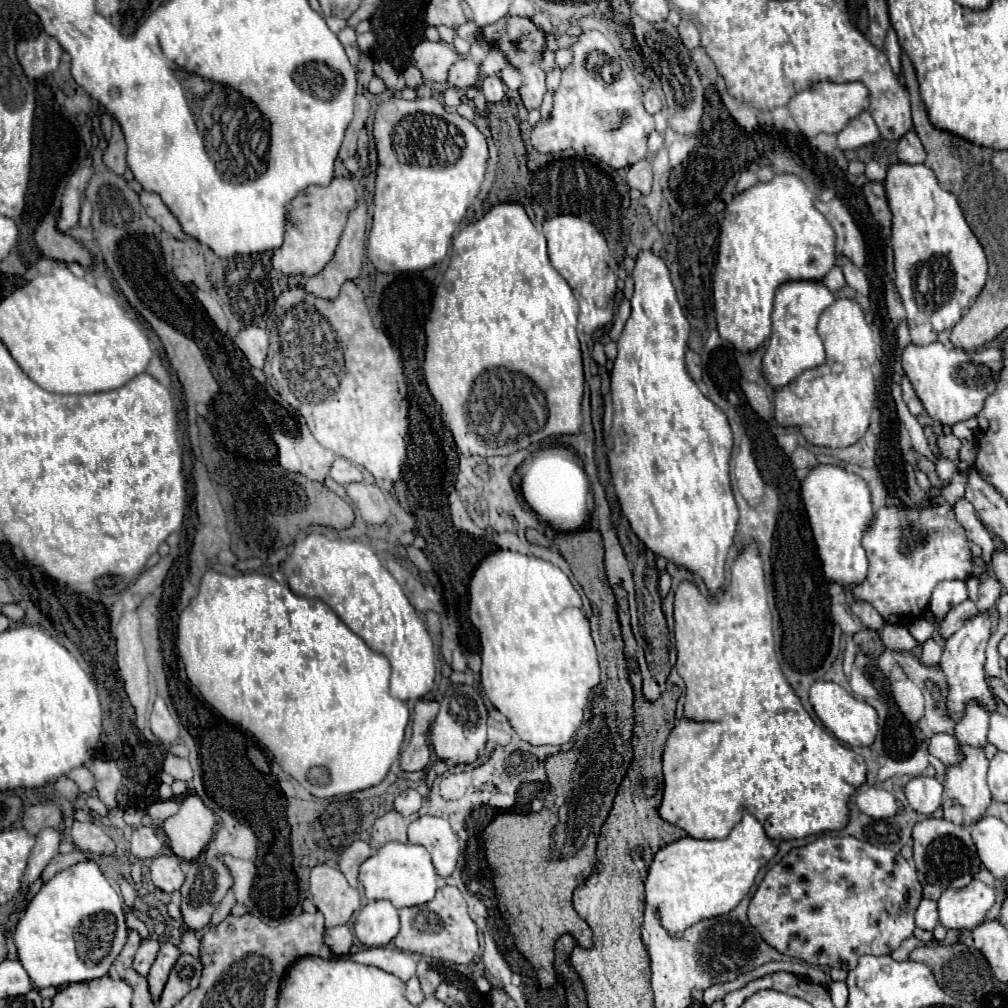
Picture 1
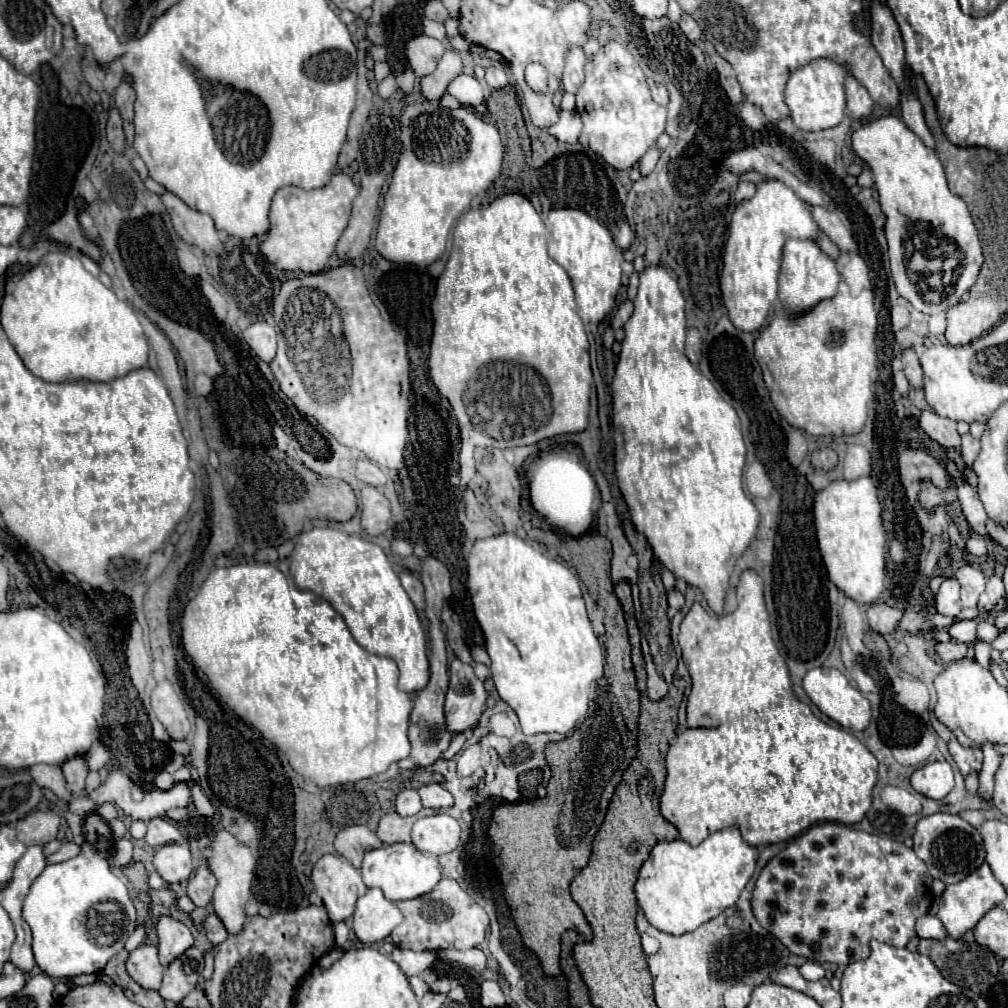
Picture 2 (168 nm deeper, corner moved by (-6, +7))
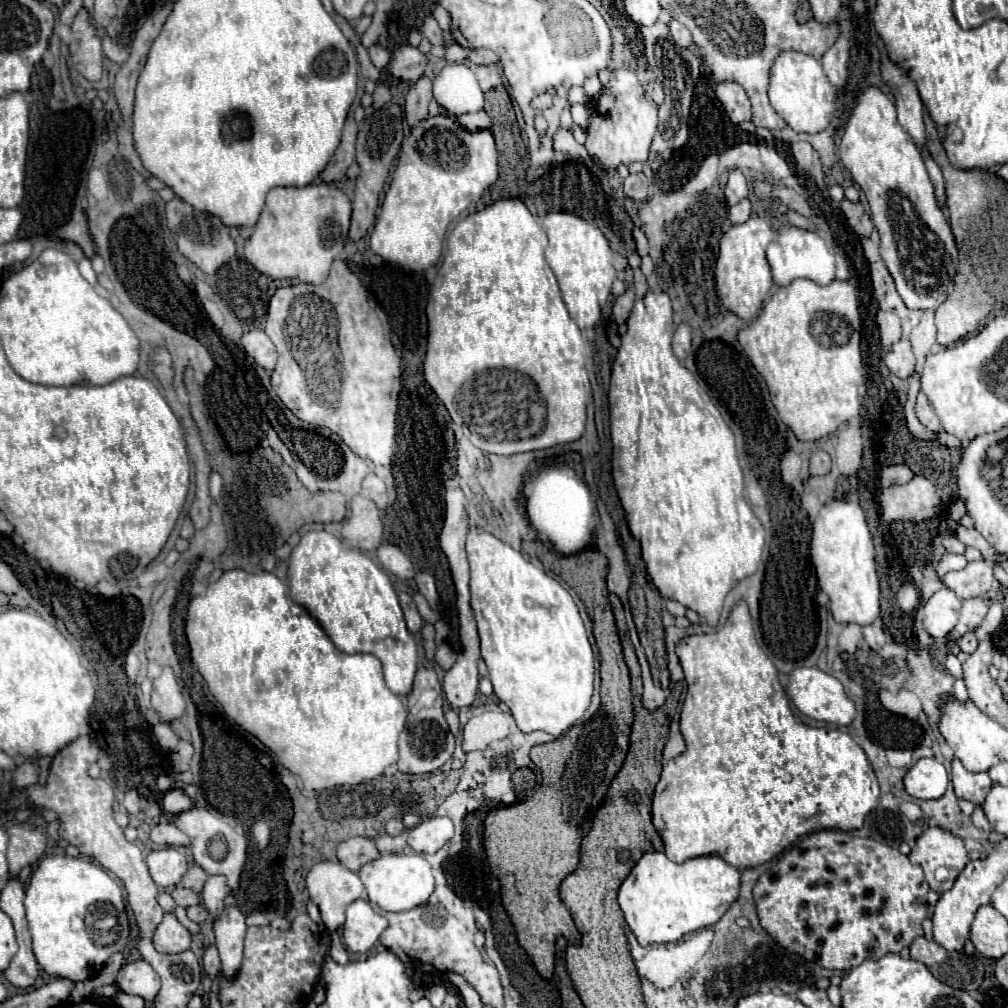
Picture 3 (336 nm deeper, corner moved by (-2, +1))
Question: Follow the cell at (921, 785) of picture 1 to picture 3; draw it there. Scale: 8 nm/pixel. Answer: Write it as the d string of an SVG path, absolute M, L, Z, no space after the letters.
M918 759L904 775L904 787L916 799L938 799L948 787L946 769L936 759Z

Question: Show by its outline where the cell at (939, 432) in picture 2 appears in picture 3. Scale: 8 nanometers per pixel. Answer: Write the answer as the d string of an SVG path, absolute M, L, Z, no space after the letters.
M918 393L918 399L916 399L916 417L920 419L920 423L924 427L928 427L930 431L940 431L940 423L938 423L938 417L936 413L932 411L932 407L928 405L926 401L926 395L924 393Z

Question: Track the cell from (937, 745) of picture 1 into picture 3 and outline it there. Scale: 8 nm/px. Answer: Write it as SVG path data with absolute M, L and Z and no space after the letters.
M958 759L952 761L952 781L956 797L972 801L974 805L982 805L990 787L994 785L988 773L970 773Z

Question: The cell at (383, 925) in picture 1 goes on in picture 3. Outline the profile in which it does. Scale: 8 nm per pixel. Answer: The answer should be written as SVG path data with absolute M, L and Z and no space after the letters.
M358 899L346 909L344 923L344 943L352 953L366 953L374 947L382 931L388 927L388 921L376 913L368 901Z

